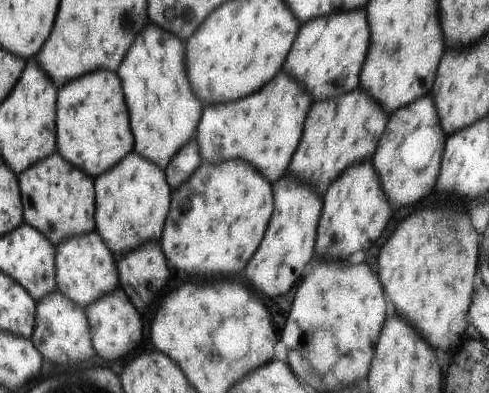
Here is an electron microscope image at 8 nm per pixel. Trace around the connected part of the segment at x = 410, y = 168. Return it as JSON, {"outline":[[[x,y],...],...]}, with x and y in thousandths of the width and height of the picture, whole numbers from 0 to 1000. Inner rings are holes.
{"outline":[[[867,242],[796,295],[789,328],[769,374],[765,420],[777,440],[793,511],[802,522],[822,527],[847,511],[855,517],[888,481],[900,445],[904,387],[914,344],[900,323],[900,298],[883,242]]]}

